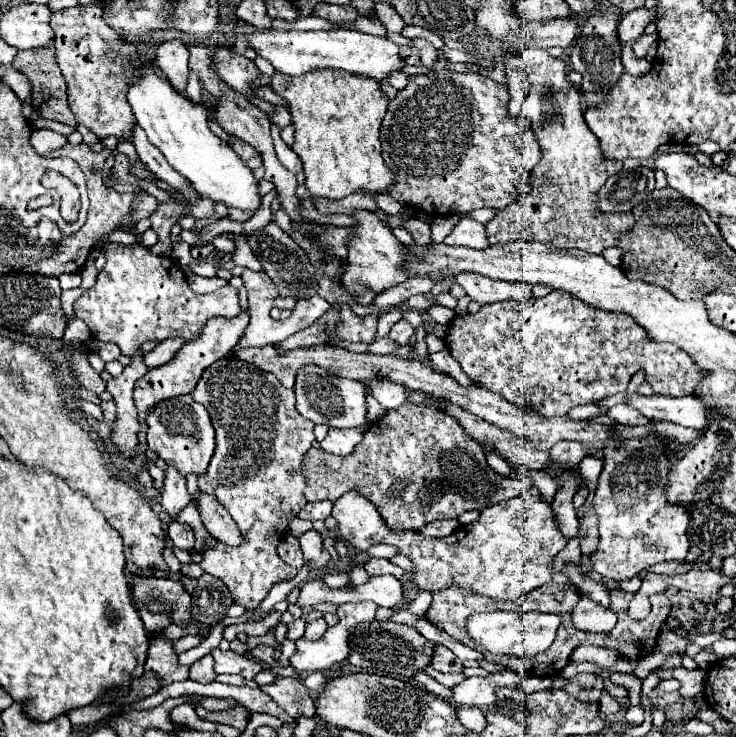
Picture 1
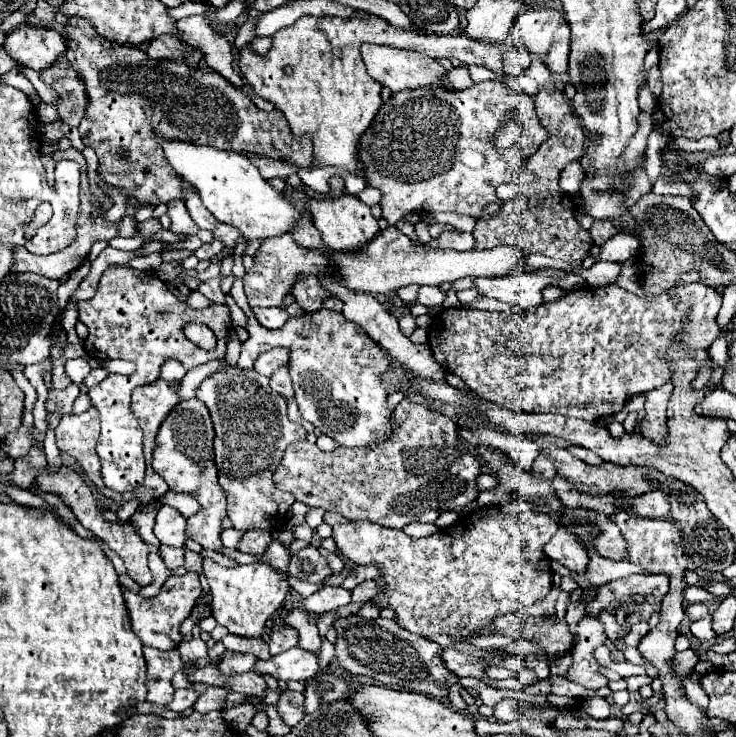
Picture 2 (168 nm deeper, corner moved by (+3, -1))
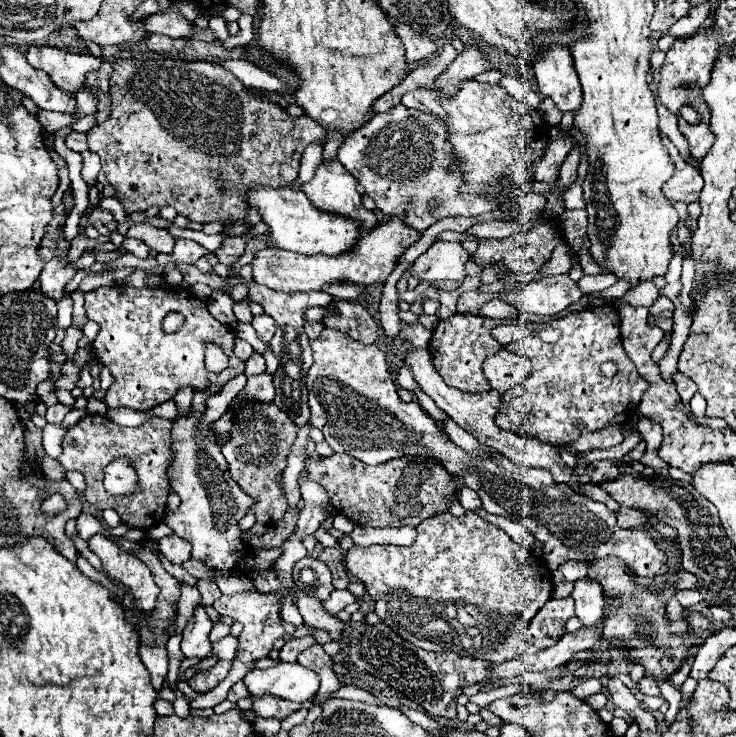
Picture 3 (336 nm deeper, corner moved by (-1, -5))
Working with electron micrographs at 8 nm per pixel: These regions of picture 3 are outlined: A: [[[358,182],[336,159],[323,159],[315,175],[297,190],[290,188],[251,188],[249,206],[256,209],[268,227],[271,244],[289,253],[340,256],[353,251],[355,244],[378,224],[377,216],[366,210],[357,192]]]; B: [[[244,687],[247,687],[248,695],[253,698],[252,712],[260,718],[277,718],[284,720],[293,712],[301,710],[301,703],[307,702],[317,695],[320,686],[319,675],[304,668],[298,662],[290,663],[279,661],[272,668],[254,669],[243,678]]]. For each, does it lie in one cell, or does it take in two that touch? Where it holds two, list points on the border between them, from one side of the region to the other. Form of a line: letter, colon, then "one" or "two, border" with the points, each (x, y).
A: two, border (299, 188), (320, 209), (357, 219), (361, 223), (361, 229), (364, 232)
B: two, border (253, 698), (270, 694), (277, 698), (289, 699), (300, 703)

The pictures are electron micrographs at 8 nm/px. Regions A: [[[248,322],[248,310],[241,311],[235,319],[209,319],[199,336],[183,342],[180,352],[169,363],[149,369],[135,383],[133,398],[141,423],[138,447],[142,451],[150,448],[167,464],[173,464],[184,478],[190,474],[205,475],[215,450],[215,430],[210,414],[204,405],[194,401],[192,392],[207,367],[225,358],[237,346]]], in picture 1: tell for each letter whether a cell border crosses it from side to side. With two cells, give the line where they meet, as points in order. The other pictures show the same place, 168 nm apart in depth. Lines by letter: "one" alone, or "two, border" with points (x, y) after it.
A: two, border (191, 394), (166, 398), (149, 412), (145, 426), (146, 444), (149, 447)

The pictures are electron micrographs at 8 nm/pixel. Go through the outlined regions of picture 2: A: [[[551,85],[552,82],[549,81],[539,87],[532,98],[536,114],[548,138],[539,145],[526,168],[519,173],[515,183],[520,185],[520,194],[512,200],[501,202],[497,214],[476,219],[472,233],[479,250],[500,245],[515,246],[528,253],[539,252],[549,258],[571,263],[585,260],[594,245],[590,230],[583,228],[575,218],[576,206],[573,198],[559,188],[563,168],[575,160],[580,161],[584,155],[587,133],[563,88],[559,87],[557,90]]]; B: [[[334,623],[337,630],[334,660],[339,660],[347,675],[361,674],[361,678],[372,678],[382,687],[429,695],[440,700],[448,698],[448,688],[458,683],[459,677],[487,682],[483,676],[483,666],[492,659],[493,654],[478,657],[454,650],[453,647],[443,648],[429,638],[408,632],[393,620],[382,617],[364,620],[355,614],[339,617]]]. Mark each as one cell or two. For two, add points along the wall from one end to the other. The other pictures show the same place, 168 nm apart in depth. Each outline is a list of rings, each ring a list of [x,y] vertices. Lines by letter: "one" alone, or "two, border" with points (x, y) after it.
A: one
B: two, border (444, 648), (441, 652), (442, 662), (449, 671), (458, 677)

